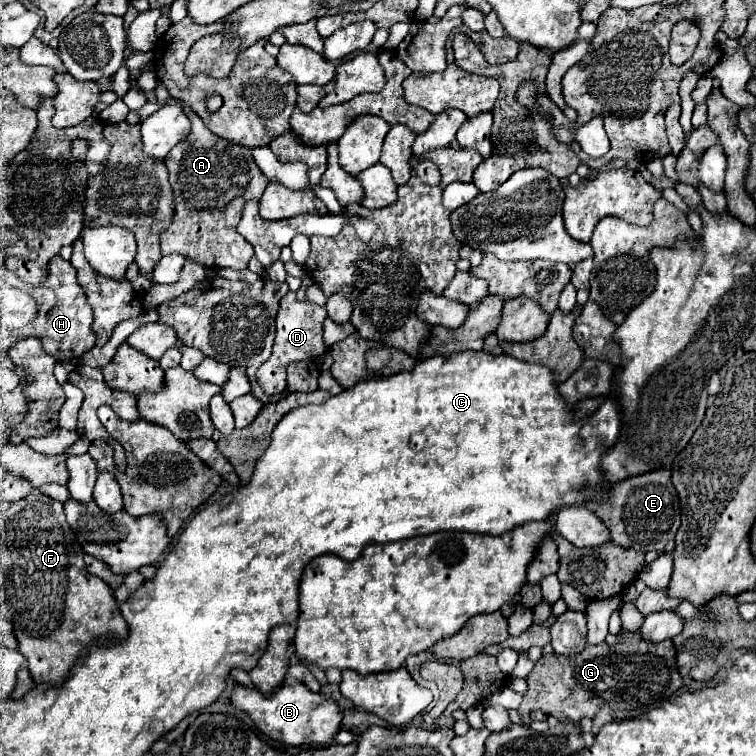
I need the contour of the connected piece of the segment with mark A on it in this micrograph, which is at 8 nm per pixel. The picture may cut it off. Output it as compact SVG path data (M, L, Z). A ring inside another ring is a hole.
M179 100L177 104L181 104L187 118L191 120L191 132L165 156L175 210L171 224L159 234L161 254L179 252L205 264L207 268L247 268L247 262L253 256L253 248L237 234L237 224L241 220L243 206L249 200L259 202L269 180L255 164L251 148L215 136L185 102ZM215 254L219 256L215 258Z

